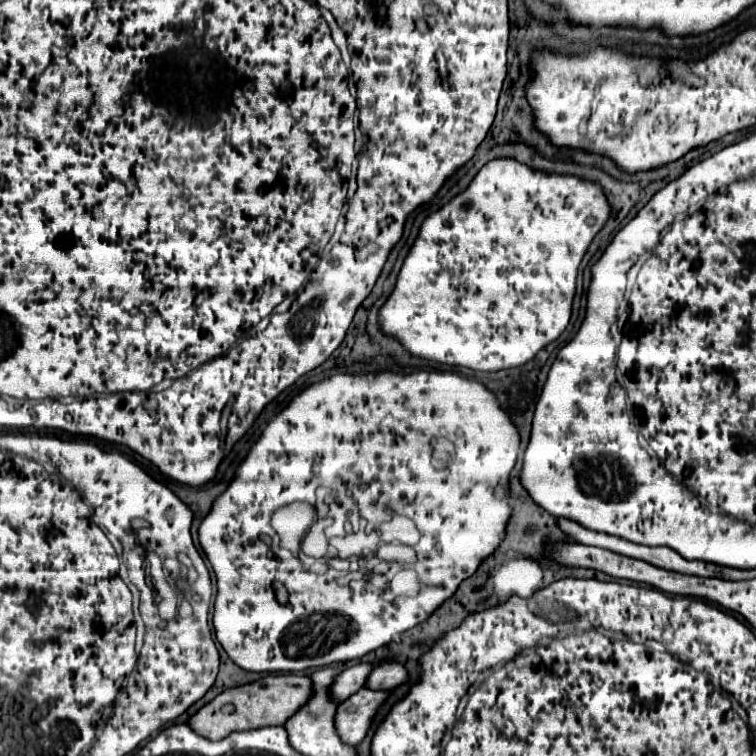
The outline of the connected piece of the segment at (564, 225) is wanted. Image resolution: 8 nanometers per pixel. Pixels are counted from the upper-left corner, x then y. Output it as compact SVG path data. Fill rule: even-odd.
M498 157L488 161L478 175L470 181L470 185L460 191L456 197L452 197L442 209L430 213L418 231L416 241L410 247L410 253L404 259L404 265L398 273L396 287L384 301L384 305L378 311L378 327L380 331L396 339L410 355L420 359L430 359L436 363L456 365L456 367L468 367L474 371L500 371L500 369L512 369L528 363L542 351L546 345L556 341L562 331L568 327L570 315L572 315L572 301L576 295L576 279L578 279L578 267L582 263L582 257L586 255L592 239L600 233L600 229L606 225L606 221L612 215L610 201L602 189L600 183L580 179L574 175L560 175L560 173L546 173L532 169L530 165L518 161L516 157Z

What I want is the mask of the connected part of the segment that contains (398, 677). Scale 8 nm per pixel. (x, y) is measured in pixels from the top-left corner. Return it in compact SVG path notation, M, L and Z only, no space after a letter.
M382 663L382 665L376 665L370 675L366 677L366 685L368 689L376 689L376 691L388 691L388 689L394 689L396 685L404 683L408 679L408 673L404 671L402 665L398 663Z

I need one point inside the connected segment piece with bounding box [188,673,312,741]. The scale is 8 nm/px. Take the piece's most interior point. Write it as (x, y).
(269, 701)

